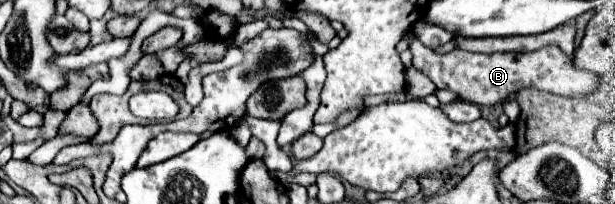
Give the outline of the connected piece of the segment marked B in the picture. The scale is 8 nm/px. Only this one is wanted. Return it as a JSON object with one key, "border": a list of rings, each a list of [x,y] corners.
{"border":[[[411,40],[409,50],[413,52],[413,66],[431,78],[439,90],[453,90],[461,100],[469,100],[479,106],[501,104],[515,96],[521,88],[537,88],[567,98],[589,94],[595,90],[595,76],[585,76],[583,70],[575,70],[573,62],[561,52],[559,46],[549,44],[535,52],[495,52],[495,54],[475,54],[463,50],[451,50],[449,54],[437,54],[423,46],[419,40]]]}

